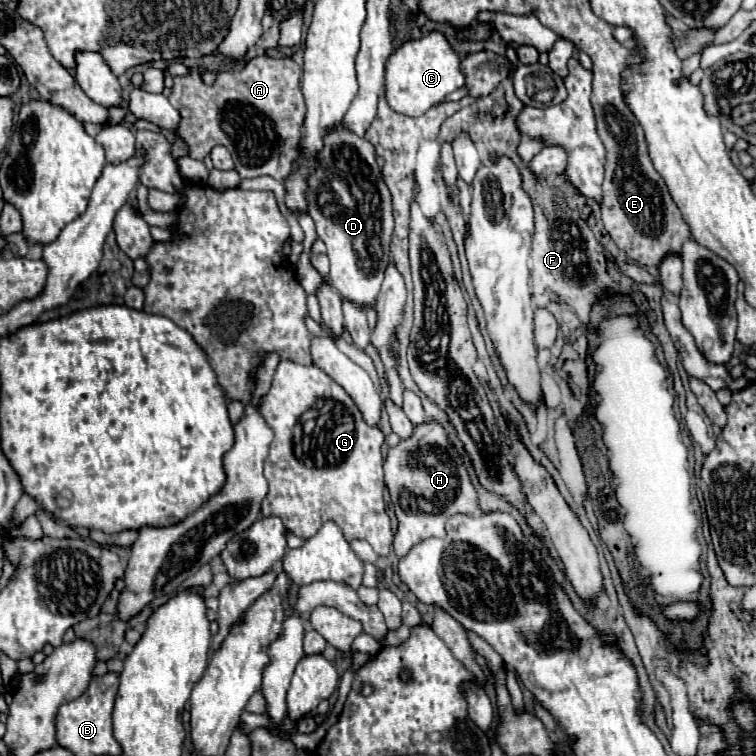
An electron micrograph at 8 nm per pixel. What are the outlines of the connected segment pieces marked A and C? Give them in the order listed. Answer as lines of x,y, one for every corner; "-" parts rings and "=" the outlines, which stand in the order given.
257,56
249,60
241,70
223,70
217,74
217,82
207,86
201,82
199,70
193,70
187,76
177,76
173,80
171,90
171,106
181,114
179,122
179,138
187,144
189,156
195,160
203,160
213,146
223,144
233,160
241,178
257,178
257,176
273,176
277,180
285,180
291,174
291,164
297,160
297,144
301,140
301,124
305,118
305,100
301,94
301,68
291,58
269,58
=
431,32
427,36
421,36
417,40
409,40
409,42
401,44
397,50
393,50
393,54
387,58
387,64
385,64
385,98
387,98
387,104
395,112
405,114
405,116
425,114
431,106
441,104
449,92
453,92
465,84
465,76
461,74
461,68
459,68
461,60
463,60
463,56
451,50
449,42
445,40
445,36
441,32

